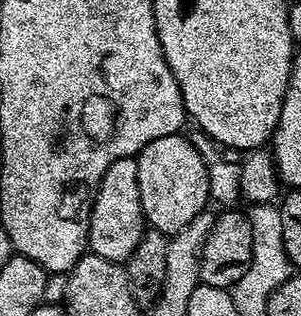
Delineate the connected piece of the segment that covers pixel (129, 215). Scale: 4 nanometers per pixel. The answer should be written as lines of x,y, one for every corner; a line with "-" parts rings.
137,157
116,160
116,164
104,172
104,180
90,213
89,249
104,260
124,264
132,252
136,252
136,244
140,244
142,233
147,229
148,223
140,204

